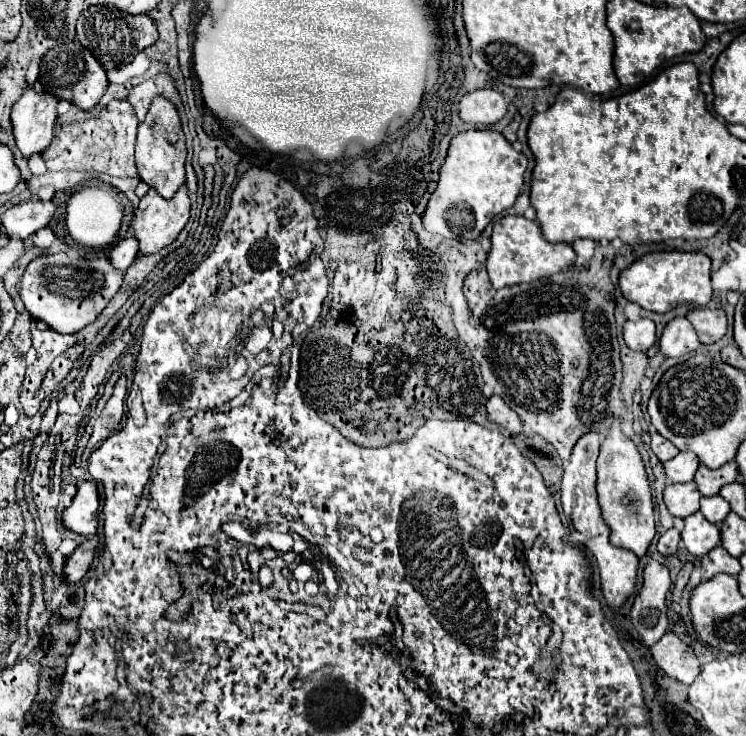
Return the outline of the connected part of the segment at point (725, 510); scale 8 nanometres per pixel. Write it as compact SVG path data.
M714 495L714 497L702 497L700 499L700 513L714 525L722 523L722 519L730 513L730 505L720 497L720 495Z

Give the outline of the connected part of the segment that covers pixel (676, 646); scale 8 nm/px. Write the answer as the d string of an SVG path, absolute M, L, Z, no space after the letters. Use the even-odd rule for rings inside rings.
M666 633L650 647L654 663L670 677L684 685L690 685L698 675L700 663L694 657L692 647L682 643L674 633Z

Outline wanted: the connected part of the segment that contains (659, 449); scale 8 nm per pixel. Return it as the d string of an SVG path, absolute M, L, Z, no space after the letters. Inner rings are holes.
M650 431L650 437L652 437L650 449L654 451L654 455L656 455L660 461L670 459L672 455L678 455L678 449L676 449L668 439L664 439L662 435L658 435L656 431Z

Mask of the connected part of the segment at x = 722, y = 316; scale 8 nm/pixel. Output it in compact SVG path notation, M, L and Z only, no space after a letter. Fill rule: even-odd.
M696 307L686 313L686 319L694 325L700 343L716 343L726 333L726 313L722 309Z

